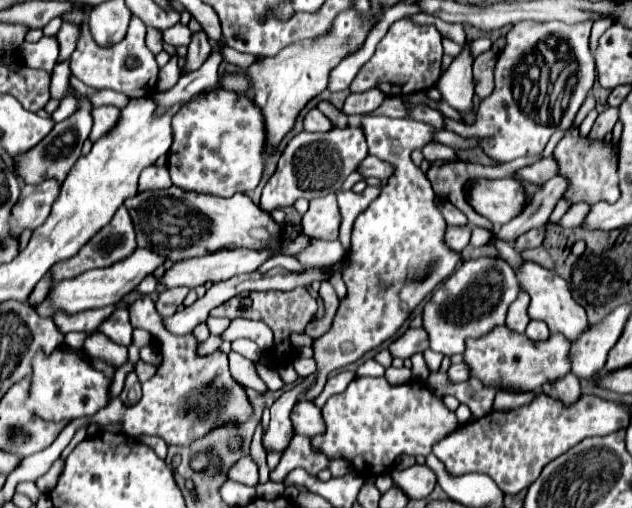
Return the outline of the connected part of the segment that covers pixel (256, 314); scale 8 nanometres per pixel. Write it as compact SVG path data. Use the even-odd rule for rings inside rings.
M294 288L292 292L284 292L284 294L282 292L248 292L248 294L228 300L220 308L212 310L212 316L226 316L232 320L242 316L248 320L260 320L260 322L268 324L270 330L274 332L274 348L270 350L270 360L276 364L276 368L294 362L296 350L288 338L294 332L302 334L314 314L316 314L316 300L304 288Z

